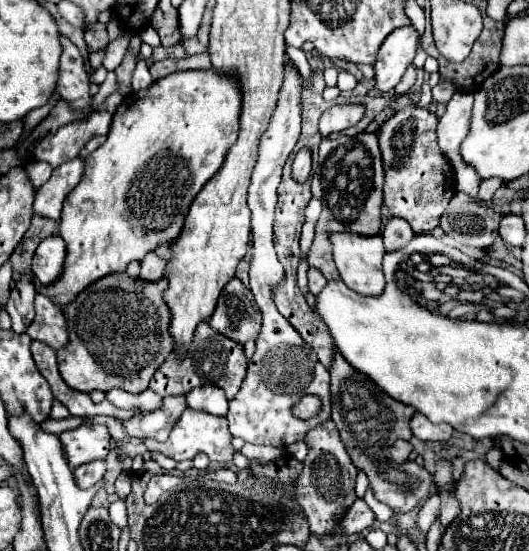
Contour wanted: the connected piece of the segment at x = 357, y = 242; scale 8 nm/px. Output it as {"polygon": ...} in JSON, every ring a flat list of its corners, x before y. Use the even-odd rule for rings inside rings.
{"polygon":[[333,233,333,259,341,279,347,283,349,289,361,295,379,295,385,289,385,277,381,269,381,261,385,255,383,237,381,235,355,235,355,233]]}

